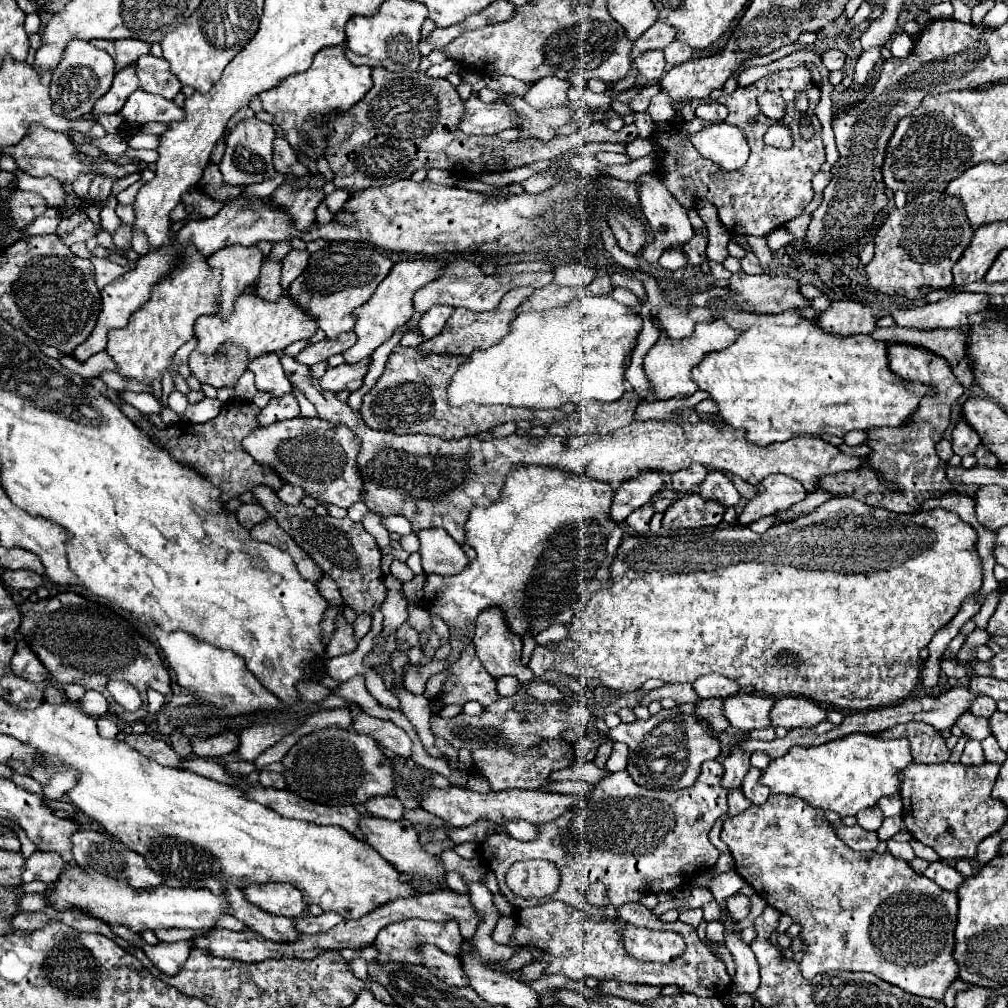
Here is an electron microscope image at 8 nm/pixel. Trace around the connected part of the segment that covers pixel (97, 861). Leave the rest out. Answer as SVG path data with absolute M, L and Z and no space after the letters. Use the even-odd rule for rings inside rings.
M79 829L79 831L75 831L71 835L71 843L73 843L73 849L71 849L73 851L73 859L83 869L103 871L103 875L109 875L113 879L123 879L137 891L149 889L149 887L157 887L157 885L163 883L163 877L157 875L155 871L151 871L141 855L137 855L129 847L125 847L123 843L115 841L107 833L99 833L99 831L91 831L91 829L89 831L87 829Z

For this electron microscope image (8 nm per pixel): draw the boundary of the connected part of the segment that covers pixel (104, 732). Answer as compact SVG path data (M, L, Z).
M101 717L101 719L97 719L97 727L99 727L101 737L117 737L117 735L119 735L119 727L117 727L117 723L115 723L113 719L109 719L109 717Z

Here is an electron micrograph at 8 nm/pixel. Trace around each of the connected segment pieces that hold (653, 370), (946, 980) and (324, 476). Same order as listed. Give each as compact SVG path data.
M713 321L709 325L697 325L695 331L683 341L671 341L665 335L647 351L643 369L653 389L653 399L671 399L671 397L687 397L697 391L697 385L691 381L691 367L701 361L701 357L709 351L719 351L729 347L737 339L737 331L725 325L725 321Z
M769 795L765 805L751 805L741 815L725 819L721 839L731 849L735 871L761 895L761 899L803 925L801 935L803 943L807 943L807 955L799 965L805 979L833 969L867 971L911 995L937 1001L943 999L947 987L957 979L959 967L951 955L957 893L943 891L925 875L915 873L905 859L891 855L889 849L885 853L853 851L837 837L825 811L813 809L797 797Z
M295 417L269 427L257 427L243 439L243 449L259 461L259 465L273 469L283 483L301 487L307 497L319 503L333 503L349 509L355 501L361 501L363 481L355 463L359 439L343 425L333 425L317 417Z

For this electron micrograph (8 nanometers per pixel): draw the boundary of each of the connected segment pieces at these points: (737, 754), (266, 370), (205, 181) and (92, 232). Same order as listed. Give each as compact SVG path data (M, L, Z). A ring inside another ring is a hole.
M739 747L731 749L731 755L725 759L723 767L725 767L725 773L723 773L723 779L721 779L723 789L727 789L727 791L741 789L743 777L751 769L751 765L749 765L749 753L745 753Z
M275 353L261 355L255 363L249 363L249 369L255 373L255 387L257 391L267 391L273 397L285 395L289 391L289 379L283 373L281 361Z
M209 163L201 181L199 181L199 189L209 195L211 199L215 201L225 201L225 199L231 199L231 197L237 197L241 193L241 187L233 187L233 185L227 185L221 177L221 171L215 163Z
M85 221L85 223L81 223L77 229L73 229L71 233L63 235L61 241L63 241L65 245L73 245L73 243L77 243L77 241L87 241L87 239L91 239L91 237L95 237L95 235L97 235L97 227L95 227L91 221Z

